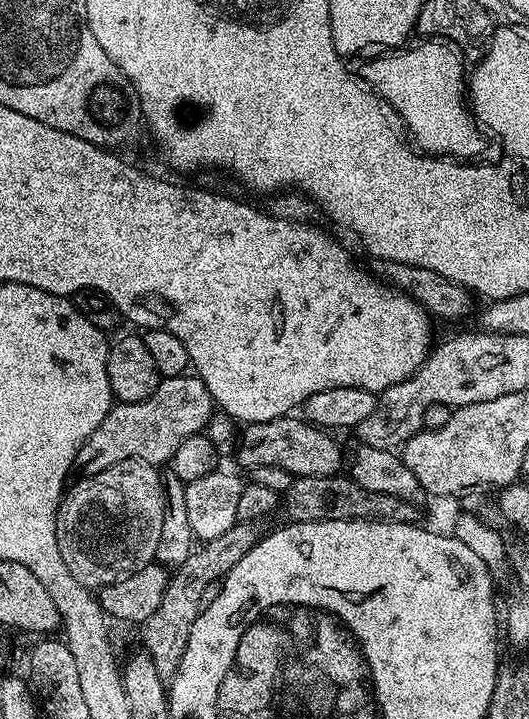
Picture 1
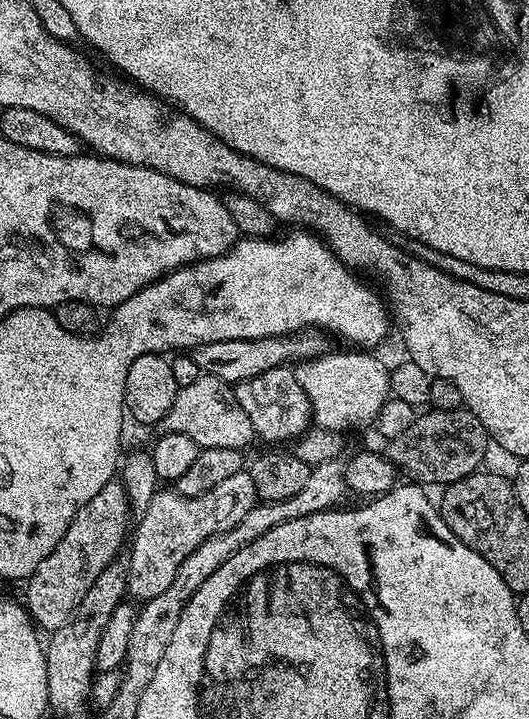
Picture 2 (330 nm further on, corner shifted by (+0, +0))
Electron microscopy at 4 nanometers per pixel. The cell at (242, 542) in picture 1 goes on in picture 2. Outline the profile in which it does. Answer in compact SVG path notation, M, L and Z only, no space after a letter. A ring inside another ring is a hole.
M458 407L454 410L438 410L437 408L432 408L431 410L424 410L417 415L417 418L414 422L410 422L410 426L407 428L407 430L398 436L398 438L394 438L392 440L387 441L387 444L385 445L384 454L387 456L388 460L391 461L393 465L397 467L397 469L404 475L404 473L408 474L407 476L411 481L414 481L415 483L418 483L422 486L429 486L428 484L432 486L438 486L437 488L450 485L454 483L454 481L460 481L462 478L466 476L471 476L475 471L477 471L481 464L480 462L483 460L486 450L490 448L490 437L488 432L484 429L482 426L482 422L478 422L478 418L473 414L469 408L466 407Z

